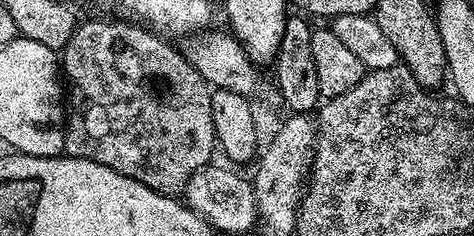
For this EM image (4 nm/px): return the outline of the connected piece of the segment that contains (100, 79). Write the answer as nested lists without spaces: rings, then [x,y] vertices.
[[[87,21],[76,24],[73,35],[67,46],[61,50],[61,73],[69,86],[69,104],[65,109],[65,132],[63,134],[63,147],[68,157],[93,159],[129,179],[137,179],[137,183],[145,183],[158,193],[179,195],[186,190],[187,181],[198,169],[203,168],[212,160],[211,152],[216,152],[215,128],[213,127],[213,111],[211,110],[211,94],[213,89],[207,81],[190,65],[184,54],[170,45],[170,40],[156,35],[150,28],[139,23],[127,21]]]

